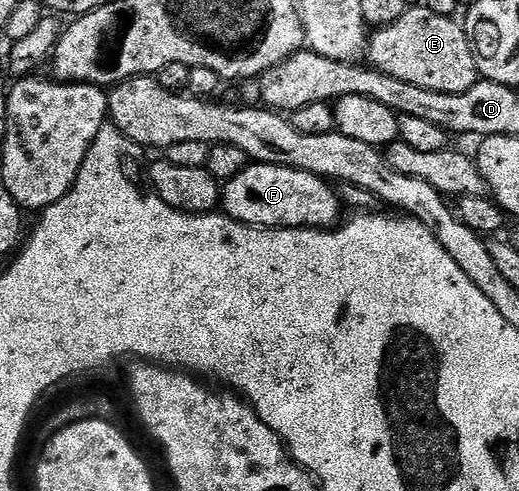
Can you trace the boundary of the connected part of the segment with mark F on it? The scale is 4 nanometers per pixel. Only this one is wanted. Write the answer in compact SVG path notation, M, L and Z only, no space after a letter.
M249 163L222 186L221 209L242 225L260 229L319 229L334 226L340 220L341 202L324 178L309 171Z

